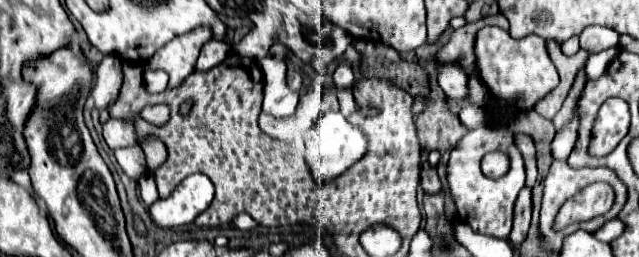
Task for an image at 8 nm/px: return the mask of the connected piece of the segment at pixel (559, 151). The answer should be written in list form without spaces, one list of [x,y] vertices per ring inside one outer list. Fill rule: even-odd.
[[[578,113],[574,115],[574,121],[568,123],[564,129],[560,129],[552,141],[552,157],[554,161],[566,161],[574,143],[576,143],[576,131],[578,131]]]

